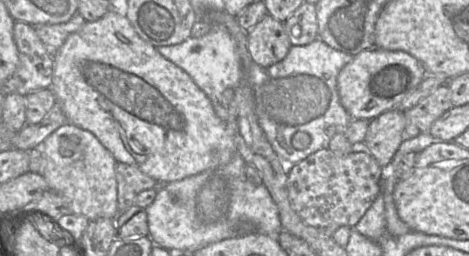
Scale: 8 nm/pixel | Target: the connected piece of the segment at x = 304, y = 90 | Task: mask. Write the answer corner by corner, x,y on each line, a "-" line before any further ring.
317,38
308,45
292,45
286,57
270,67
262,67
253,62
248,68
247,81
253,89
254,108
259,125
275,153
286,165
295,165
309,155
328,148
328,140
331,138
325,134
325,128
330,125
348,127
353,120
342,106
337,89
338,74
353,57

